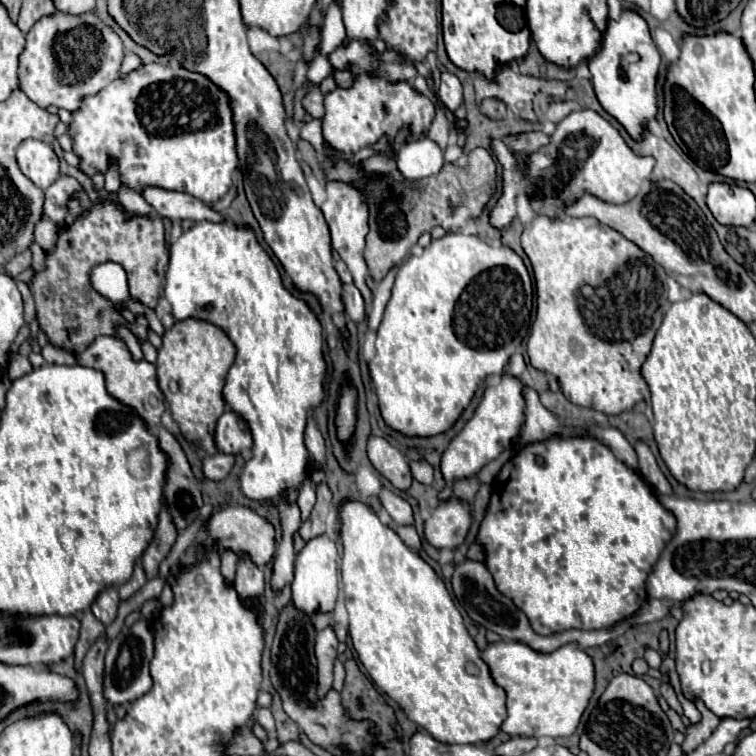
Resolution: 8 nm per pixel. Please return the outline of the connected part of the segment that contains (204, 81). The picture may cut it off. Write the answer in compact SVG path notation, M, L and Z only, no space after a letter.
M175 63L141 65L127 79L115 79L97 95L87 97L81 109L73 113L71 135L73 151L81 157L81 169L87 175L95 171L105 173L107 159L115 157L123 181L135 191L141 191L139 185L155 185L169 191L185 191L203 203L213 203L233 185L237 153L229 99L207 77L191 73Z

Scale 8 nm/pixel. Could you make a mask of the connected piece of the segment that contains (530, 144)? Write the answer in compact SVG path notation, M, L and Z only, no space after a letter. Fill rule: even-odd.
M523 133L517 137L507 137L507 141L511 143L513 151L527 151L527 153L535 153L539 147L549 143L549 137L545 133Z

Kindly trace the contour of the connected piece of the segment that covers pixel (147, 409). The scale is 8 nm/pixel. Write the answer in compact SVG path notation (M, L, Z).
M97 337L89 349L85 349L83 353L77 355L77 361L83 367L101 371L105 375L105 387L107 387L109 395L113 395L113 399L117 399L119 403L133 407L133 411L137 411L137 415L141 415L141 419L145 419L145 425L153 431L153 427L159 423L159 419L165 411L165 399L157 385L155 365L151 365L147 361L135 363L127 351L127 345L117 337Z

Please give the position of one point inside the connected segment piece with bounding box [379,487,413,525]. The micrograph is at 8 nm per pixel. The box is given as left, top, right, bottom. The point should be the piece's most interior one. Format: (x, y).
(400, 511)

